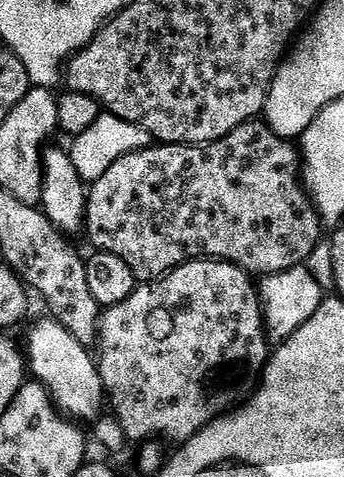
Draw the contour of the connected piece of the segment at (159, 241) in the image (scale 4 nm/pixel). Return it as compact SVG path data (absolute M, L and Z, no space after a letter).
M253 120L234 128L222 140L208 142L205 146L170 146L167 144L153 144L145 150L130 152L130 156L122 156L114 164L110 164L110 172L102 176L97 182L91 183L87 191L88 208L84 212L83 229L88 230L88 238L96 245L95 249L102 254L113 254L118 260L123 260L126 268L134 272L137 283L147 284L163 278L171 270L183 266L186 262L197 260L215 260L218 262L229 262L246 273L253 276L267 276L271 274L284 273L295 266L304 266L312 251L321 245L320 230L322 223L320 215L317 214L307 190L302 185L302 158L297 147L289 139L279 138L263 121Z

